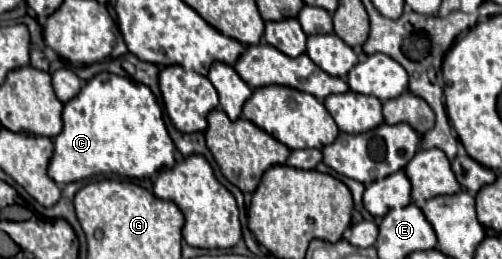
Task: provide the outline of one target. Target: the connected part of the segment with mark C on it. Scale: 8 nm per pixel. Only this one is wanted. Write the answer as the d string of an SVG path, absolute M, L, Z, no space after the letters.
M100 72L80 88L80 92L64 104L64 128L54 138L54 156L48 166L48 176L58 182L76 182L94 174L122 174L128 178L150 178L162 168L174 166L174 142L162 120L162 108L152 90L128 76Z

